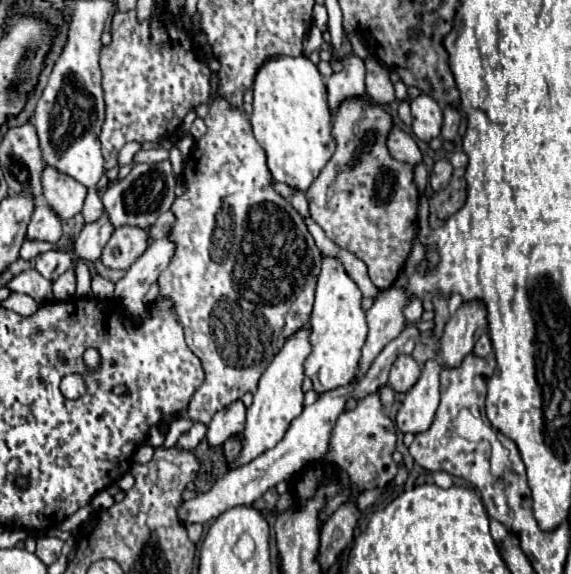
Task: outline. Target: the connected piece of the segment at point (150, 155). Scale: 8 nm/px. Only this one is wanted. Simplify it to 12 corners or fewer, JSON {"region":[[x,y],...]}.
{"region":[[163,148],[139,150],[133,162],[161,162],[169,156]]}

